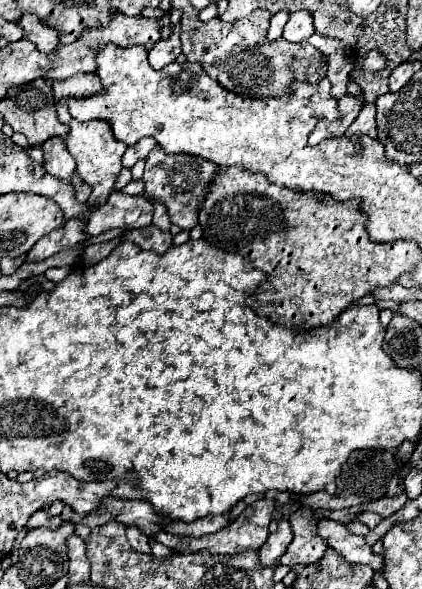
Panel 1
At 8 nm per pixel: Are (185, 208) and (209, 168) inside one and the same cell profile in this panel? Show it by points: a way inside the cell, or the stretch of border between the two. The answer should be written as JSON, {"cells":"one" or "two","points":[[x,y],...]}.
{"cells":"one","points":[[196,191]]}

